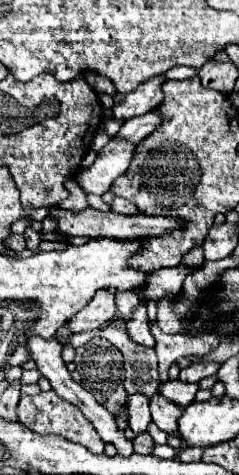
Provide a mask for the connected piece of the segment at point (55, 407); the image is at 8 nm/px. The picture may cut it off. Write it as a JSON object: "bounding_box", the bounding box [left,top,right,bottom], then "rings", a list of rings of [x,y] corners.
{"bounding_box":[18,390,104,454],"rings":[[[54,390],[40,392],[38,396],[22,396],[20,404],[18,404],[18,418],[24,426],[28,426],[30,430],[34,430],[38,434],[58,434],[58,436],[64,436],[70,442],[78,442],[78,444],[86,446],[94,454],[104,452],[102,438],[96,434],[92,424],[84,418],[80,408],[72,406],[70,402],[64,402],[64,398],[60,398]]]}

